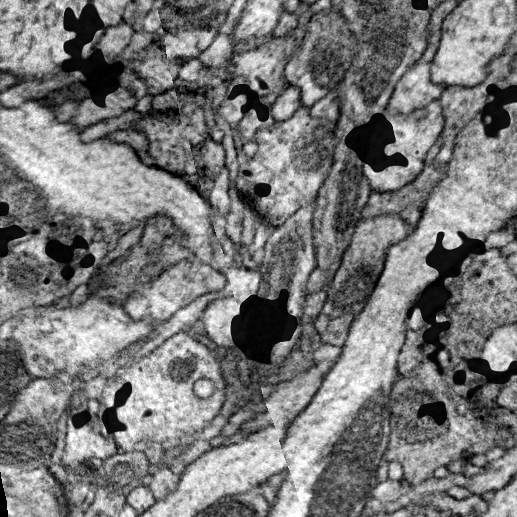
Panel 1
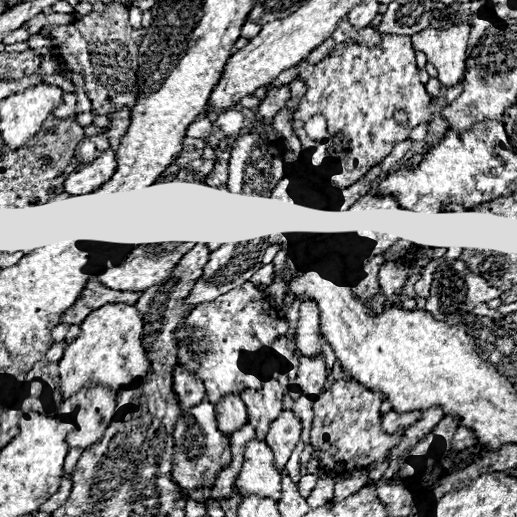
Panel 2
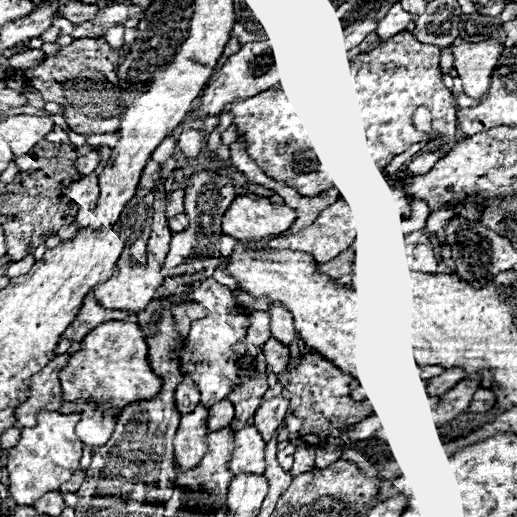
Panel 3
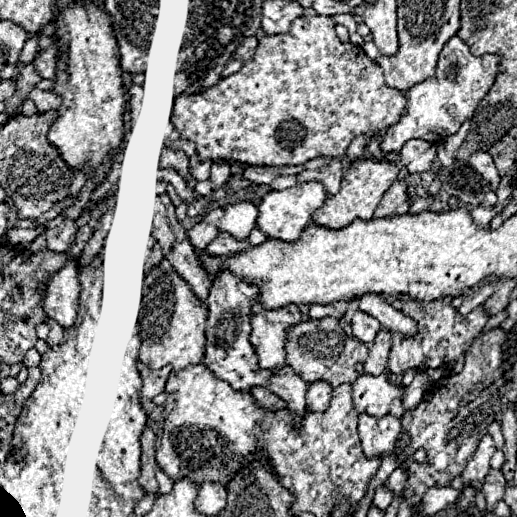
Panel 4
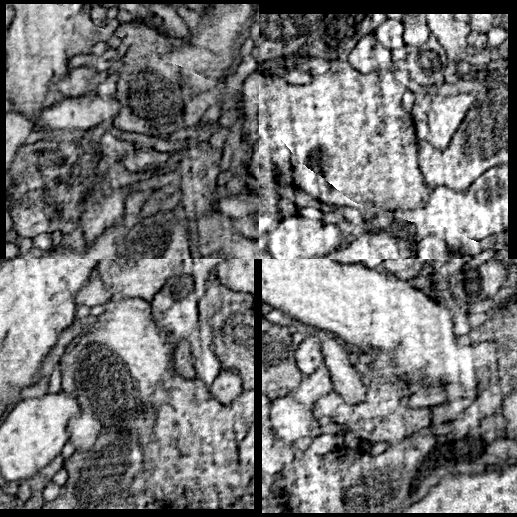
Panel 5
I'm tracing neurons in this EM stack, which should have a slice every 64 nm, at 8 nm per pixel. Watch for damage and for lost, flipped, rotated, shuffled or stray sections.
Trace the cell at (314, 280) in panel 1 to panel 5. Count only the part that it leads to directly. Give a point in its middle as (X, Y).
(254, 227)

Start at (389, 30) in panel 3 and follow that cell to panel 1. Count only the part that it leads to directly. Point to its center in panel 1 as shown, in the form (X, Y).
(163, 482)

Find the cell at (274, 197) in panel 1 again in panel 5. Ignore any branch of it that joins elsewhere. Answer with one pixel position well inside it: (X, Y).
(216, 296)

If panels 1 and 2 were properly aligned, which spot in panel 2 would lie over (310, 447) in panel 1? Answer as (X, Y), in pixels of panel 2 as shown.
(205, 52)

